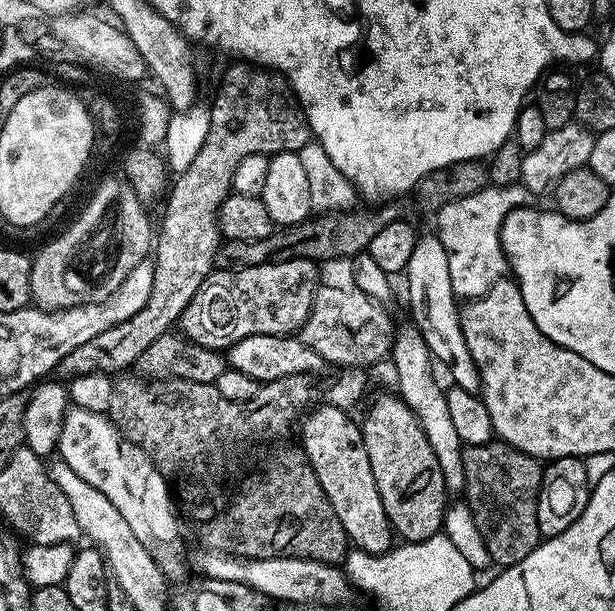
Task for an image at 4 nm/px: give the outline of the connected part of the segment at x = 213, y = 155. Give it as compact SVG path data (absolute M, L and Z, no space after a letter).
M231 62L223 72L223 81L215 92L215 101L209 104L211 121L209 134L205 134L205 146L201 146L197 158L193 158L193 166L189 170L178 173L170 185L165 197L167 209L163 212L163 229L158 229L157 239L153 244L153 286L149 294L149 302L137 314L133 314L125 322L97 334L97 338L89 338L89 342L77 346L60 362L58 371L64 372L67 378L84 376L101 372L119 374L134 365L157 342L157 338L168 335L176 327L179 315L187 309L193 294L205 282L205 278L215 268L215 255L221 243L219 233L219 207L232 191L231 179L241 162L241 158L249 158L249 154L261 154L265 157L275 156L278 152L300 152L312 139L313 129L307 125L307 114L299 105L299 97L295 95L285 77L266 67L246 62Z

